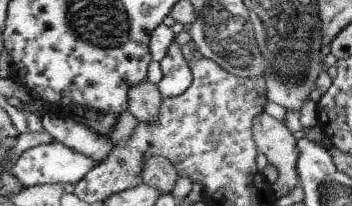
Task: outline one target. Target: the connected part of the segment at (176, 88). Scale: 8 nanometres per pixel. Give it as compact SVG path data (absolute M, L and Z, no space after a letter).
M172 42L166 56L160 60L159 64L163 76L157 88L163 98L175 98L190 88L194 76L188 62L184 59L179 44Z

